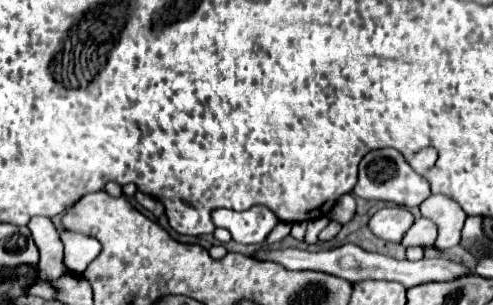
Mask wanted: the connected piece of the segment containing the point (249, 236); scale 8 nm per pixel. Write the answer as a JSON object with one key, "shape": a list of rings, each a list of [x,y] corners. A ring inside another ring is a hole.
{"shape":[[[252,206],[244,212],[216,210],[212,212],[214,226],[230,230],[232,240],[242,244],[260,244],[268,238],[272,228],[278,224],[276,214],[264,206]]]}

